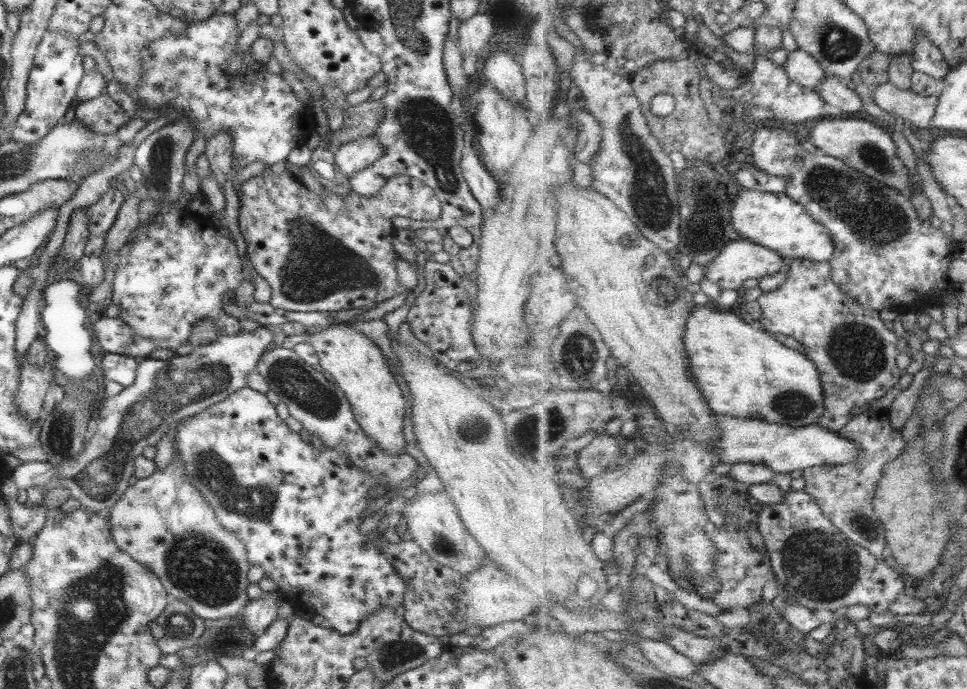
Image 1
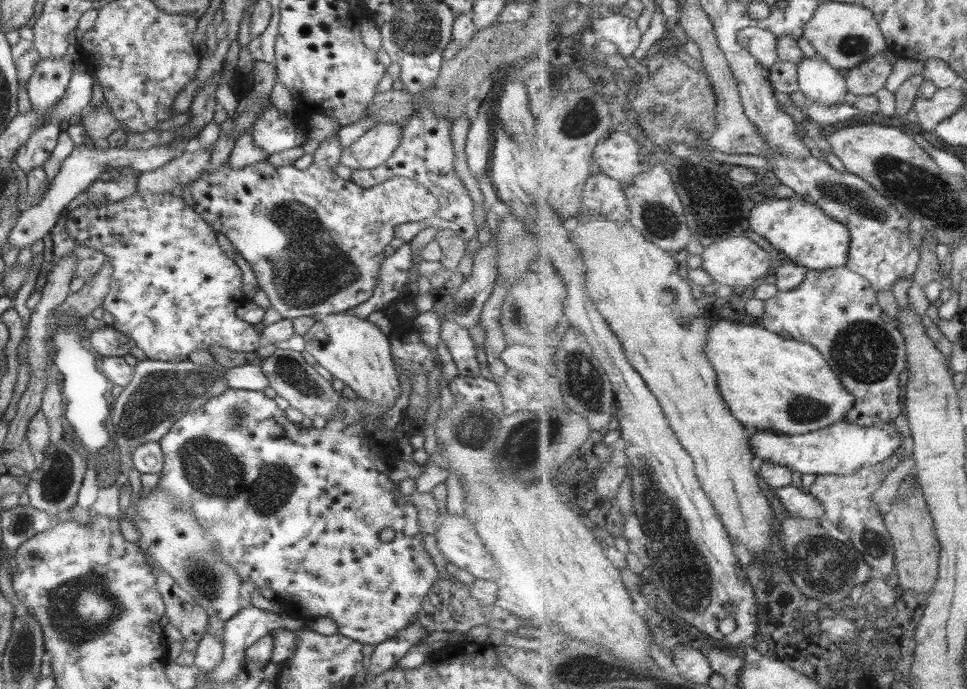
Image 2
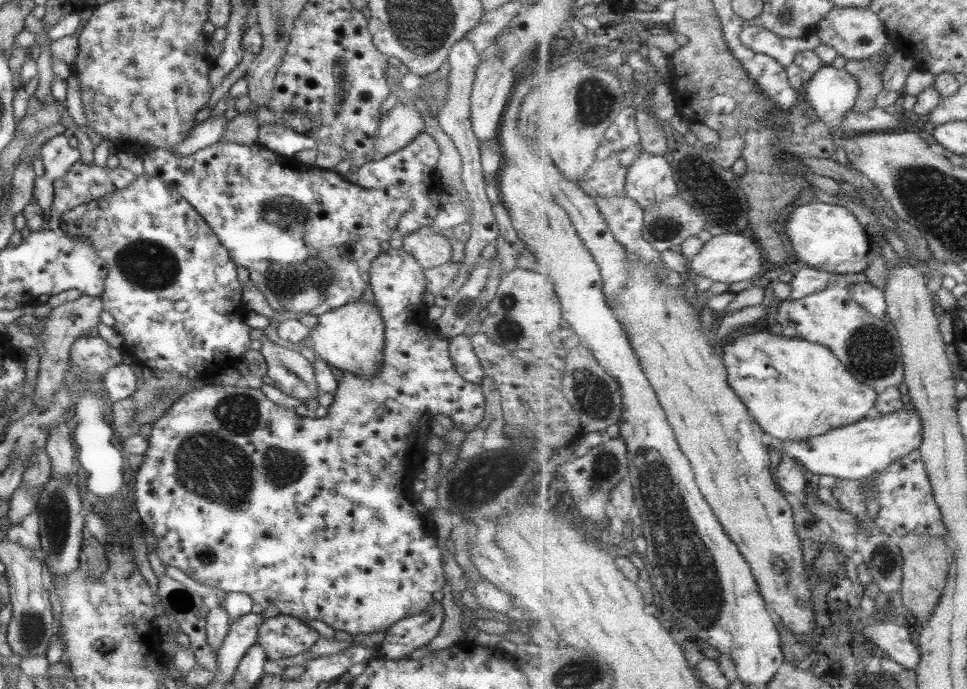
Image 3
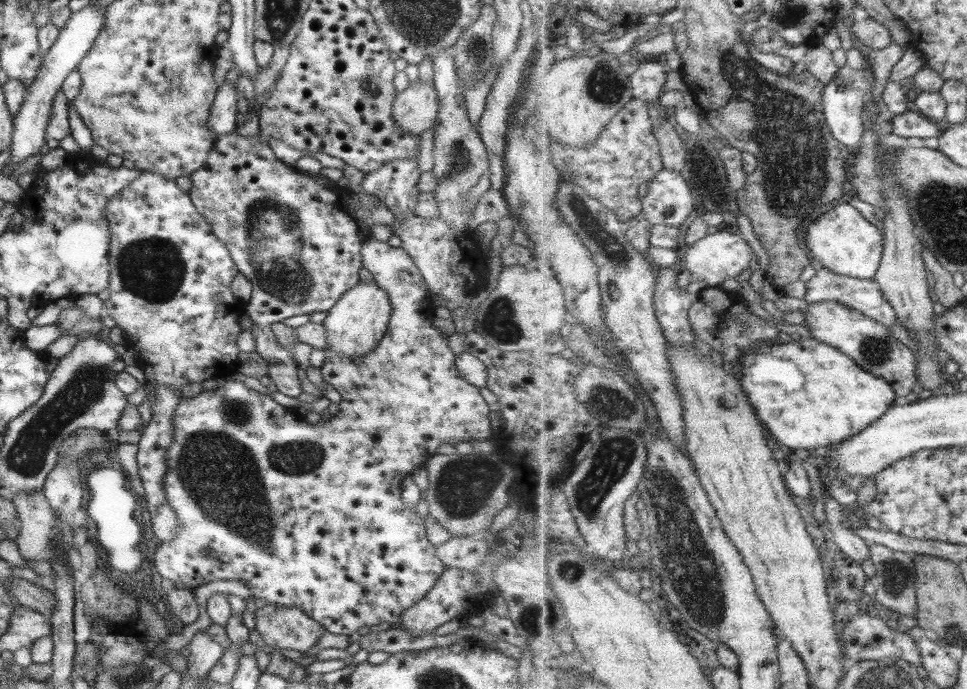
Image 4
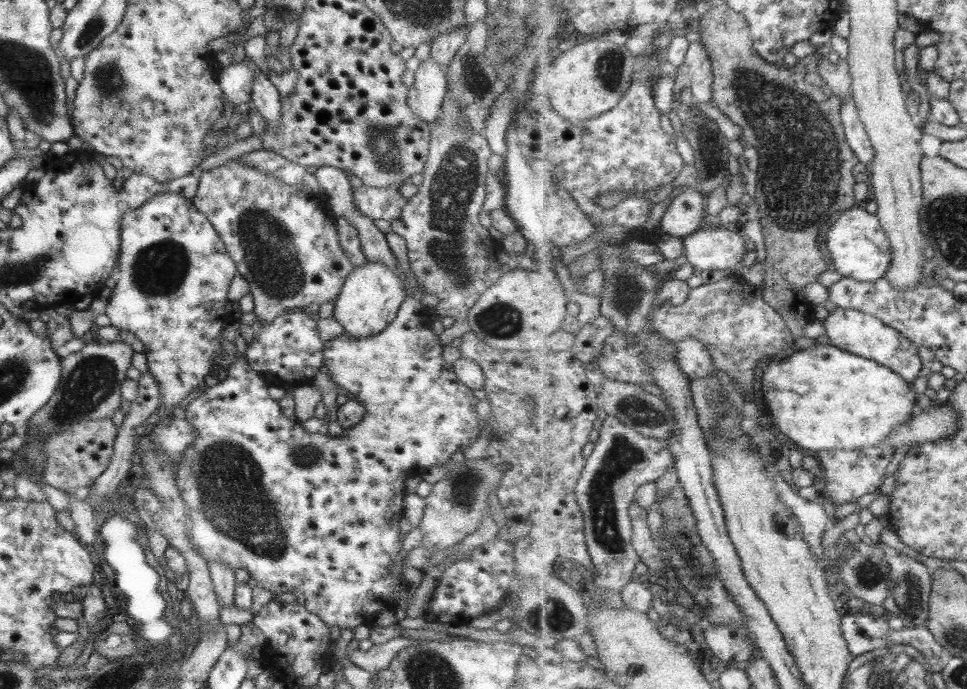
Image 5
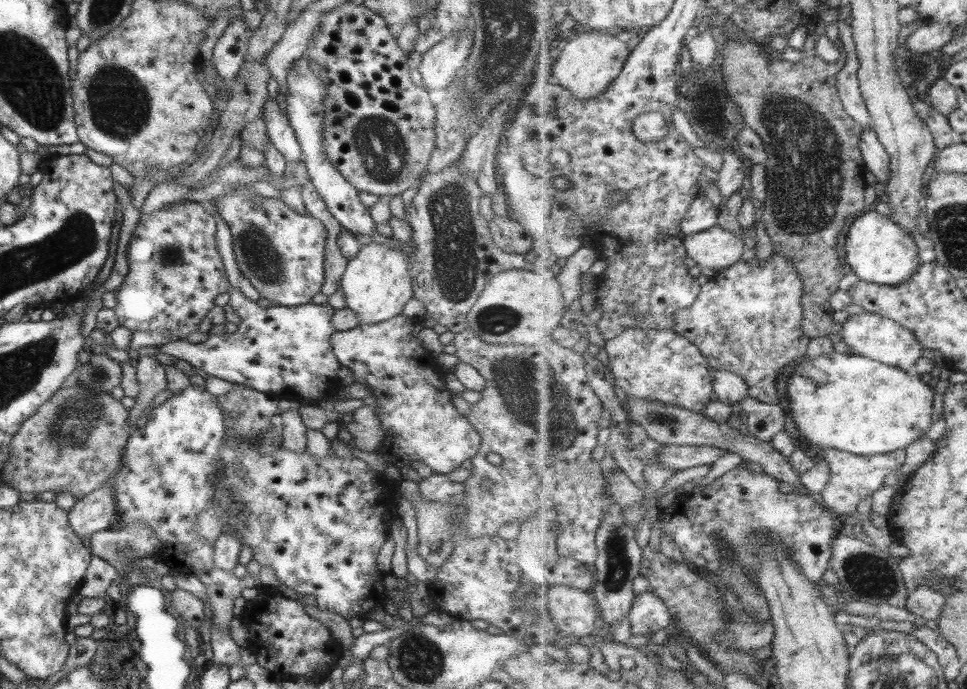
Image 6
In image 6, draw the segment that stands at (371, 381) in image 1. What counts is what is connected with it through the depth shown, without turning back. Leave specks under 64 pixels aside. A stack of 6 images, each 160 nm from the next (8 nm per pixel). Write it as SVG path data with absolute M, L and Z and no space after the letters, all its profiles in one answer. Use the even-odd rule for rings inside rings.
M372 242L361 246L357 255L346 263L340 278L344 307L352 310L359 325L369 325L402 315L401 308L413 296L409 261L397 249Z

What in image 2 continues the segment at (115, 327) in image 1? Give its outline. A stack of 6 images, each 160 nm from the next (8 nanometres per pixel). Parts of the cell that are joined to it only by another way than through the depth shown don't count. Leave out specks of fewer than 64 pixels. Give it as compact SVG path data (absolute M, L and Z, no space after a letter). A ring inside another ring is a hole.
M105 325L99 330L86 334L86 346L91 351L100 354L101 357L122 357L135 346L135 343L124 334Z

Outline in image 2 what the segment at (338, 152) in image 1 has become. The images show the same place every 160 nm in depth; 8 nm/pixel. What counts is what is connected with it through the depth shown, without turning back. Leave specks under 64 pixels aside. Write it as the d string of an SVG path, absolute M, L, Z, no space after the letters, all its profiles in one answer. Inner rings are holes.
M397 122L373 125L353 143L342 148L339 164L352 171L375 168L383 164L397 146L400 126L401 123Z

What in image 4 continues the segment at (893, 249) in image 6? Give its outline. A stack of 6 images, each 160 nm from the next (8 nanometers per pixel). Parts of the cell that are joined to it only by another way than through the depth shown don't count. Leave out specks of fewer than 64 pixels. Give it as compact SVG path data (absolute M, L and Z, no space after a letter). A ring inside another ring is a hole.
M841 204L825 216L817 219L805 230L809 251L820 268L828 268L842 275L860 279L875 279L884 255L884 234L875 224L863 218L863 214L851 206Z

